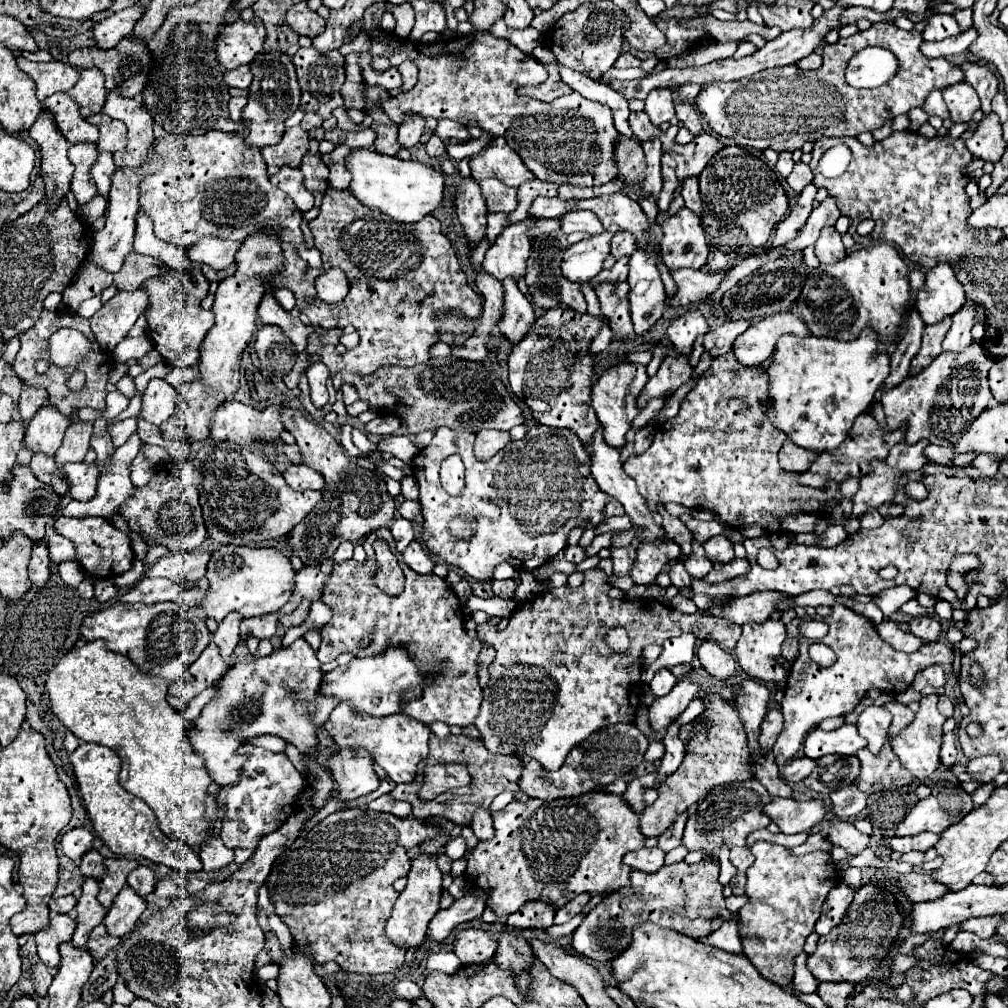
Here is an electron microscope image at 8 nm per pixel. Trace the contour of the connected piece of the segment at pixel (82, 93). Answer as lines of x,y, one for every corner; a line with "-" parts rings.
83,68
77,84
69,90
69,96
81,106
83,116
91,116
103,110
107,90
103,86
103,72
99,68

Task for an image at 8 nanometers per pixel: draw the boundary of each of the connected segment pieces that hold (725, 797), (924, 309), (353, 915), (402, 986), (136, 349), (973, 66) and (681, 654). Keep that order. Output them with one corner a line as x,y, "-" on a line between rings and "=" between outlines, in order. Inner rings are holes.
741,782
741,784
725,784
715,788
699,806
697,812
689,816
687,826
685,826
685,846
689,848
689,852
705,848
705,858
717,858
717,854
713,854
713,846
717,846
719,842
725,842
727,846
735,848
735,846
745,846
745,838
749,832
765,828
771,824
771,818
763,812
765,804
771,800
771,796
767,794
767,790
757,782
=
943,262
927,272
925,286
919,290
917,308
925,324
935,324
949,314
955,314
965,302
963,284
955,278
953,268
=
349,808
349,810
341,810
341,812
335,812
331,816
327,816
325,820
321,820
319,824
315,824
315,828
311,828
305,836
297,838
291,848
287,848
279,860
275,860
273,868
271,868
271,874
267,878
267,886
269,886
269,892
271,892
271,898
275,900
275,912
281,916
281,920
289,926
293,938
297,940
297,944
307,944
309,942
309,952
315,960
315,964
325,964
329,960
337,962
343,970
347,972
363,972
363,974
383,974
383,972
395,972
403,966
403,948
395,948
387,936
385,936
385,922
387,918
391,916
391,908
399,896
399,892
395,892
393,888
393,882
397,878
403,878
409,874
409,866
411,866
411,858
407,856
407,850
409,846
419,846
421,842
425,840
431,840
435,836
441,834
441,828
437,824
431,824
427,818
423,820
417,820
413,816
407,816
407,818
399,818
395,814
387,814
387,812
373,812
373,810
361,810
361,808
=
399,980
395,984
395,992
399,998
405,998
405,1000
415,1000
421,996
421,988
413,980
=
125,337
113,350
115,362
127,362
127,360
141,360
149,350
153,350
153,344
149,337
=
963,62
959,66
965,74
965,80
973,88
977,88
977,94
981,98
981,110
989,112
991,110
991,100
993,100
995,92
999,90
999,82
997,82
995,72
991,68
987,68
985,64
977,64
977,62
=
681,634
679,638
669,638
663,642
663,652
661,656
651,664
653,670
659,668
671,668
675,664
691,662
693,660
693,650
697,646
697,636
695,634

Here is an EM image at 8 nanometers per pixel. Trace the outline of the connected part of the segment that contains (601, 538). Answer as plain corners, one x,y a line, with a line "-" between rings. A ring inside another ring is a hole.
611,532
595,536
595,540
591,542
591,546
587,546
587,556
597,554
597,552
599,552
601,548
605,548
605,546
611,546
611,538
613,538
613,534
611,534

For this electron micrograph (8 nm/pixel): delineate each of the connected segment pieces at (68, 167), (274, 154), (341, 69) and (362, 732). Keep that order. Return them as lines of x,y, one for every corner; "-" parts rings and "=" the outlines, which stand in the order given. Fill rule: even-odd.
41,110
37,122
31,126
29,136
41,148
41,176
45,180
45,200
55,206
69,192
73,164
67,158
69,142
63,140
63,134
55,126
51,110
=
295,126
291,130
285,130
279,144
265,146
261,154
267,162
269,174
275,174
281,166
299,166
307,150
309,150
309,136
303,128
=
299,48
293,56
293,64
297,68
297,80
301,86
301,106
305,110
317,112
323,118
329,118
331,112
343,104
343,98
339,94
343,82
345,82
345,56
339,50
331,50
327,54
321,54
319,50
311,48
=
339,702
331,712
329,720
323,724
329,736
339,748
365,748
373,760
387,772
393,782
411,782
417,772
417,764
427,756
427,744
431,738
431,728
407,714
391,714
383,718
373,718
353,710
349,702

